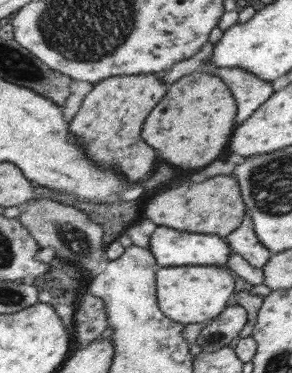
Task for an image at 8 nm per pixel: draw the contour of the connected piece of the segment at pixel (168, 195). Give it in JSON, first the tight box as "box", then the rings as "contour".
{"box":[140,175,246,239],"contour":[[[215,175],[195,185],[185,181],[177,187],[165,189],[157,193],[147,205],[141,203],[140,211],[155,225],[165,225],[182,232],[215,234],[223,239],[241,223],[243,213],[246,213],[235,179],[225,175]]]}

